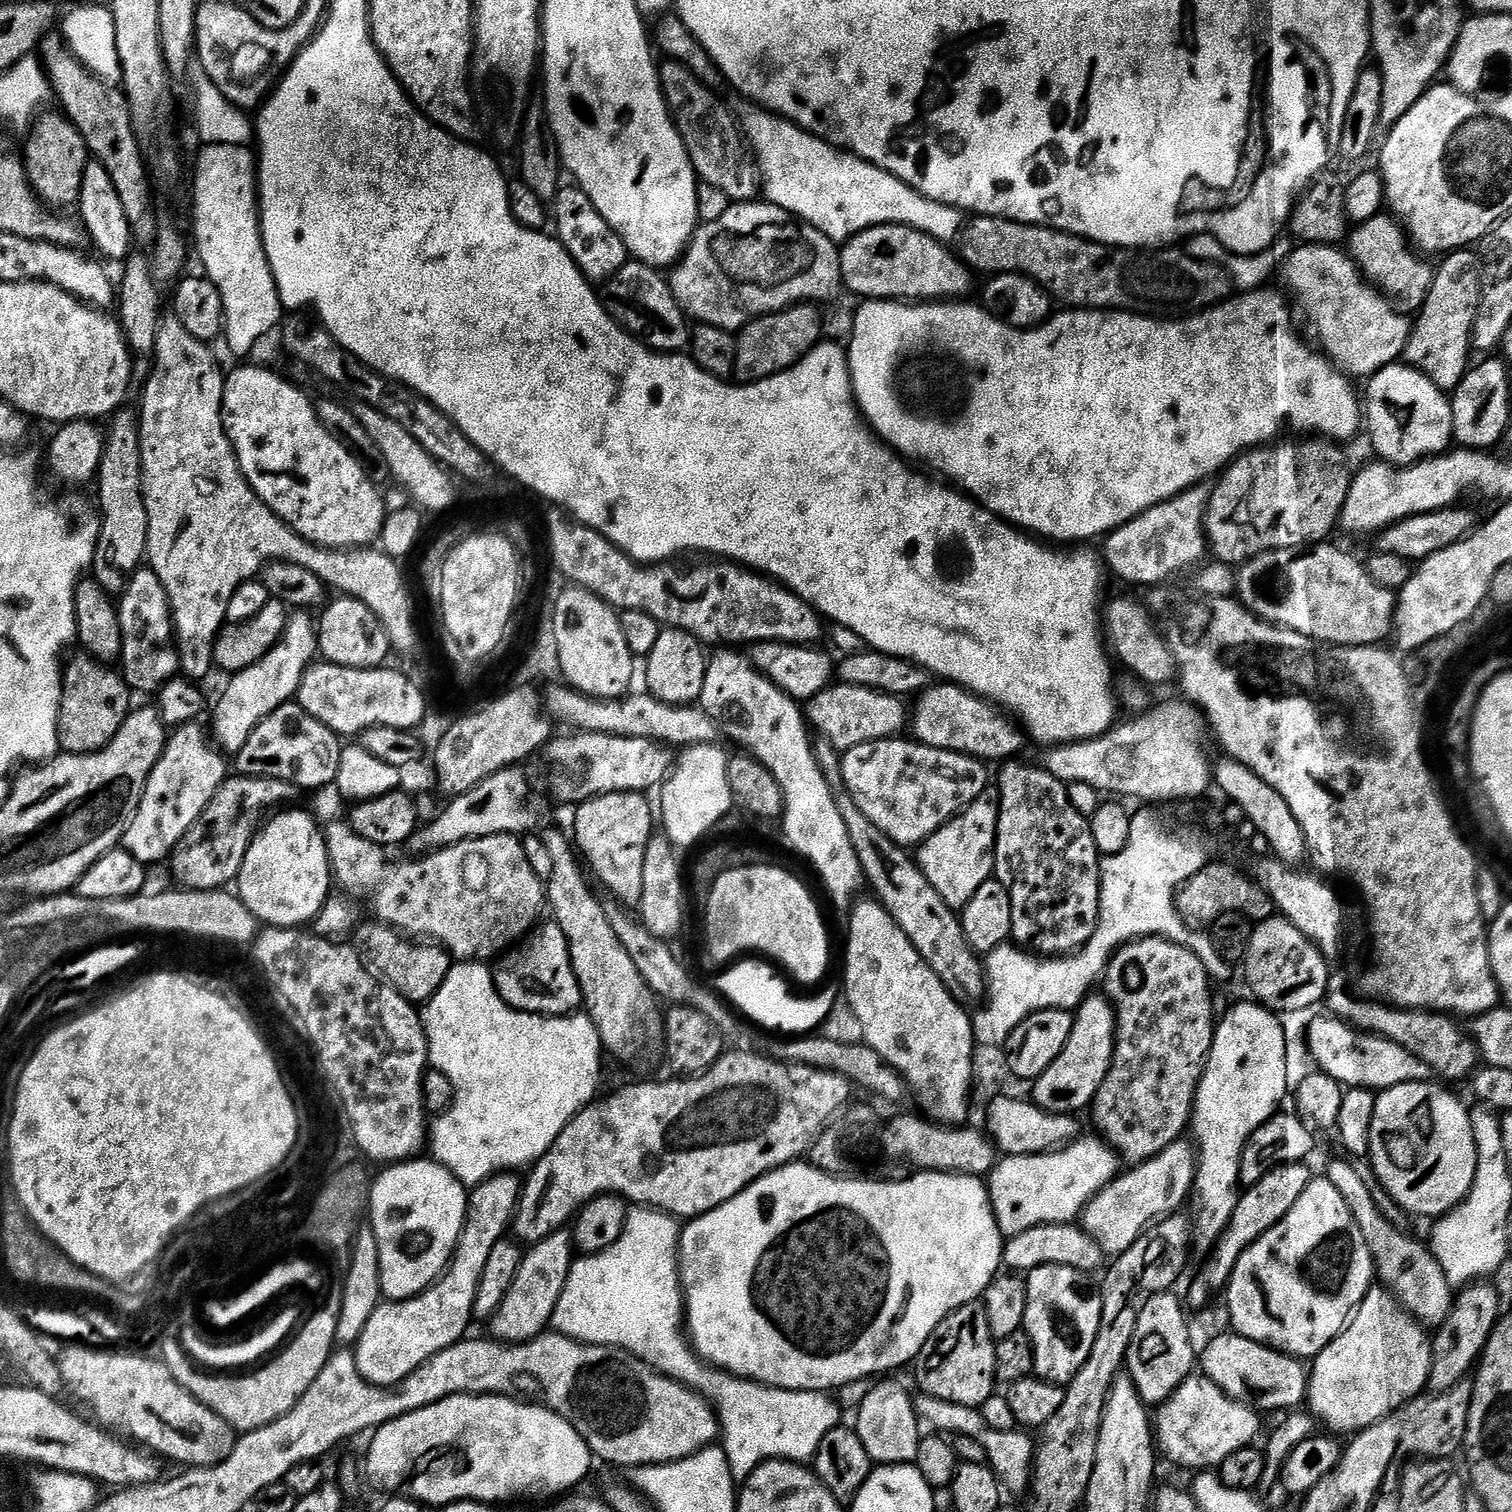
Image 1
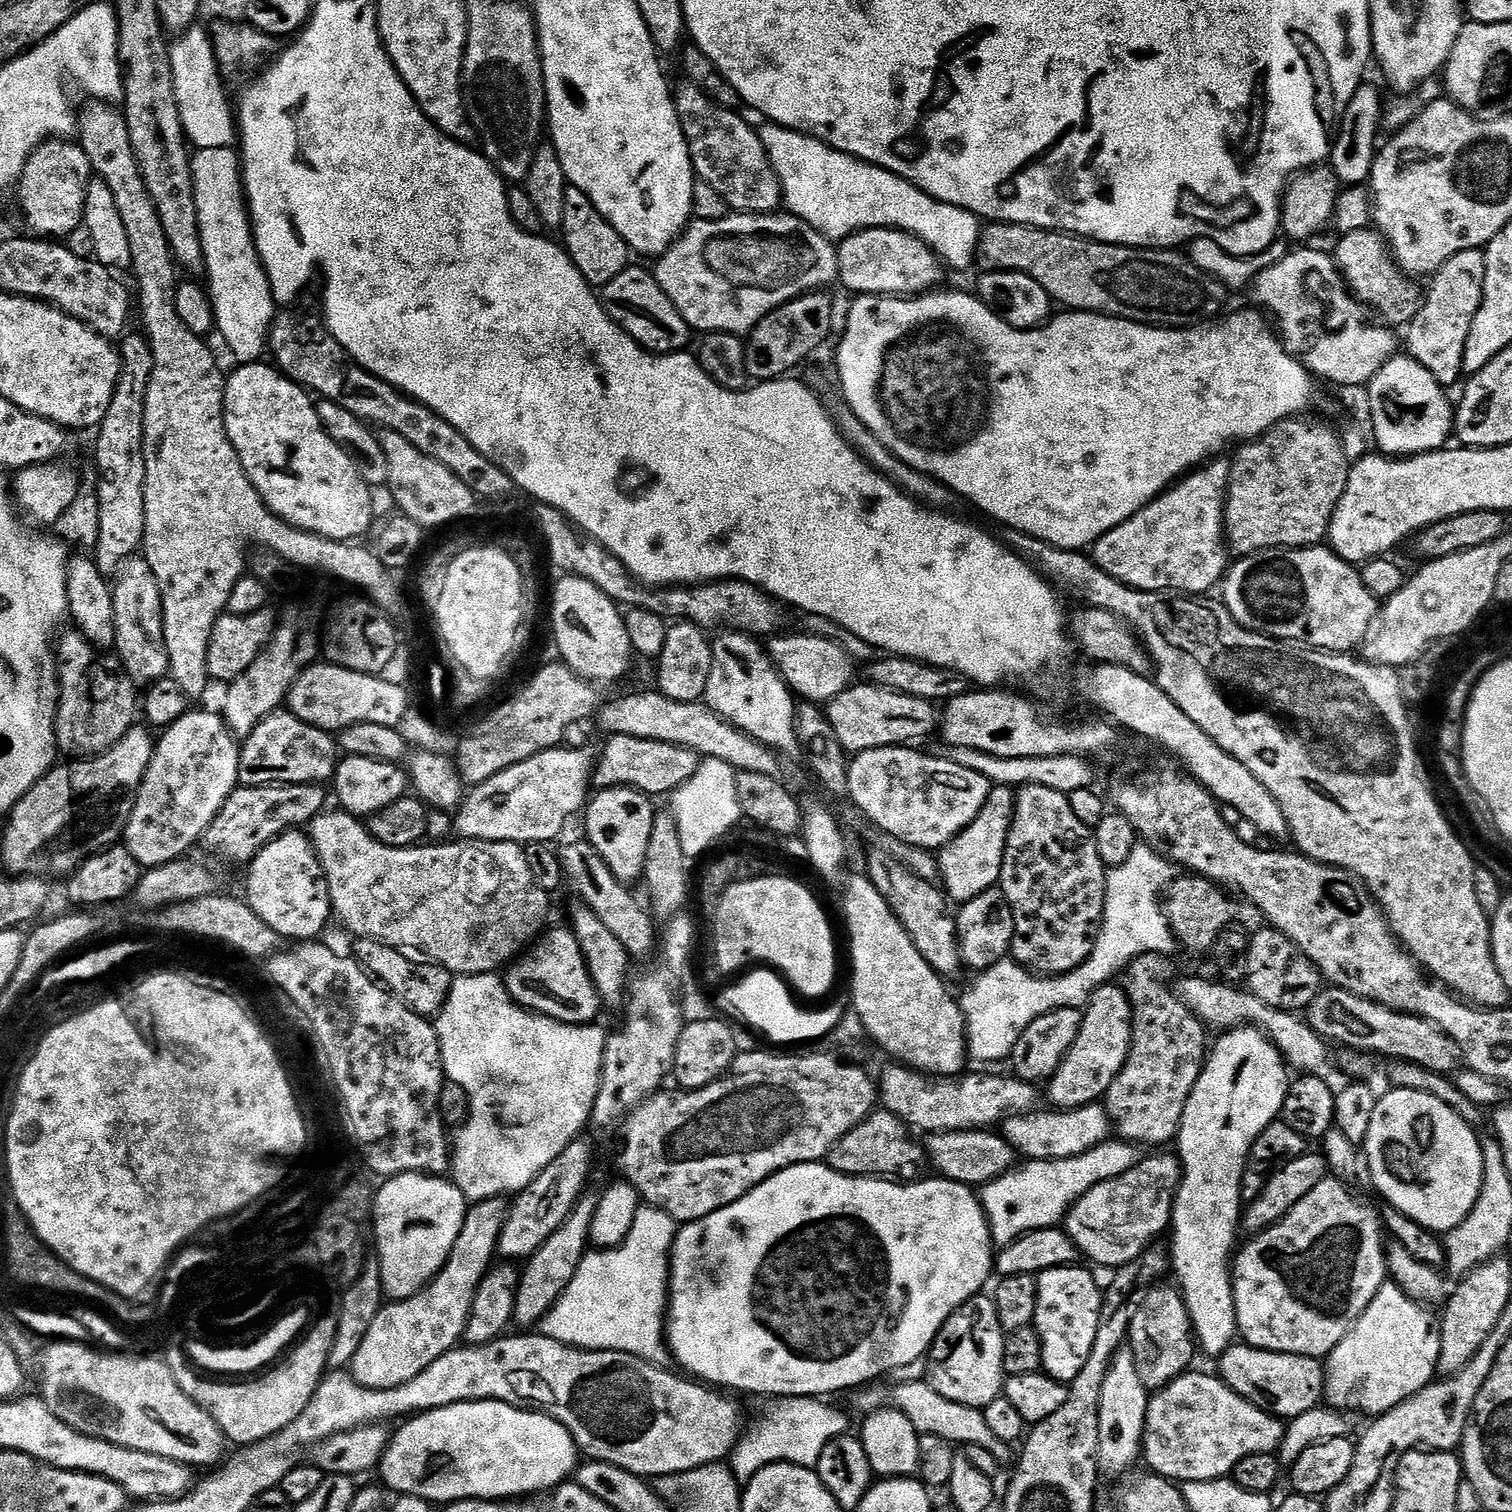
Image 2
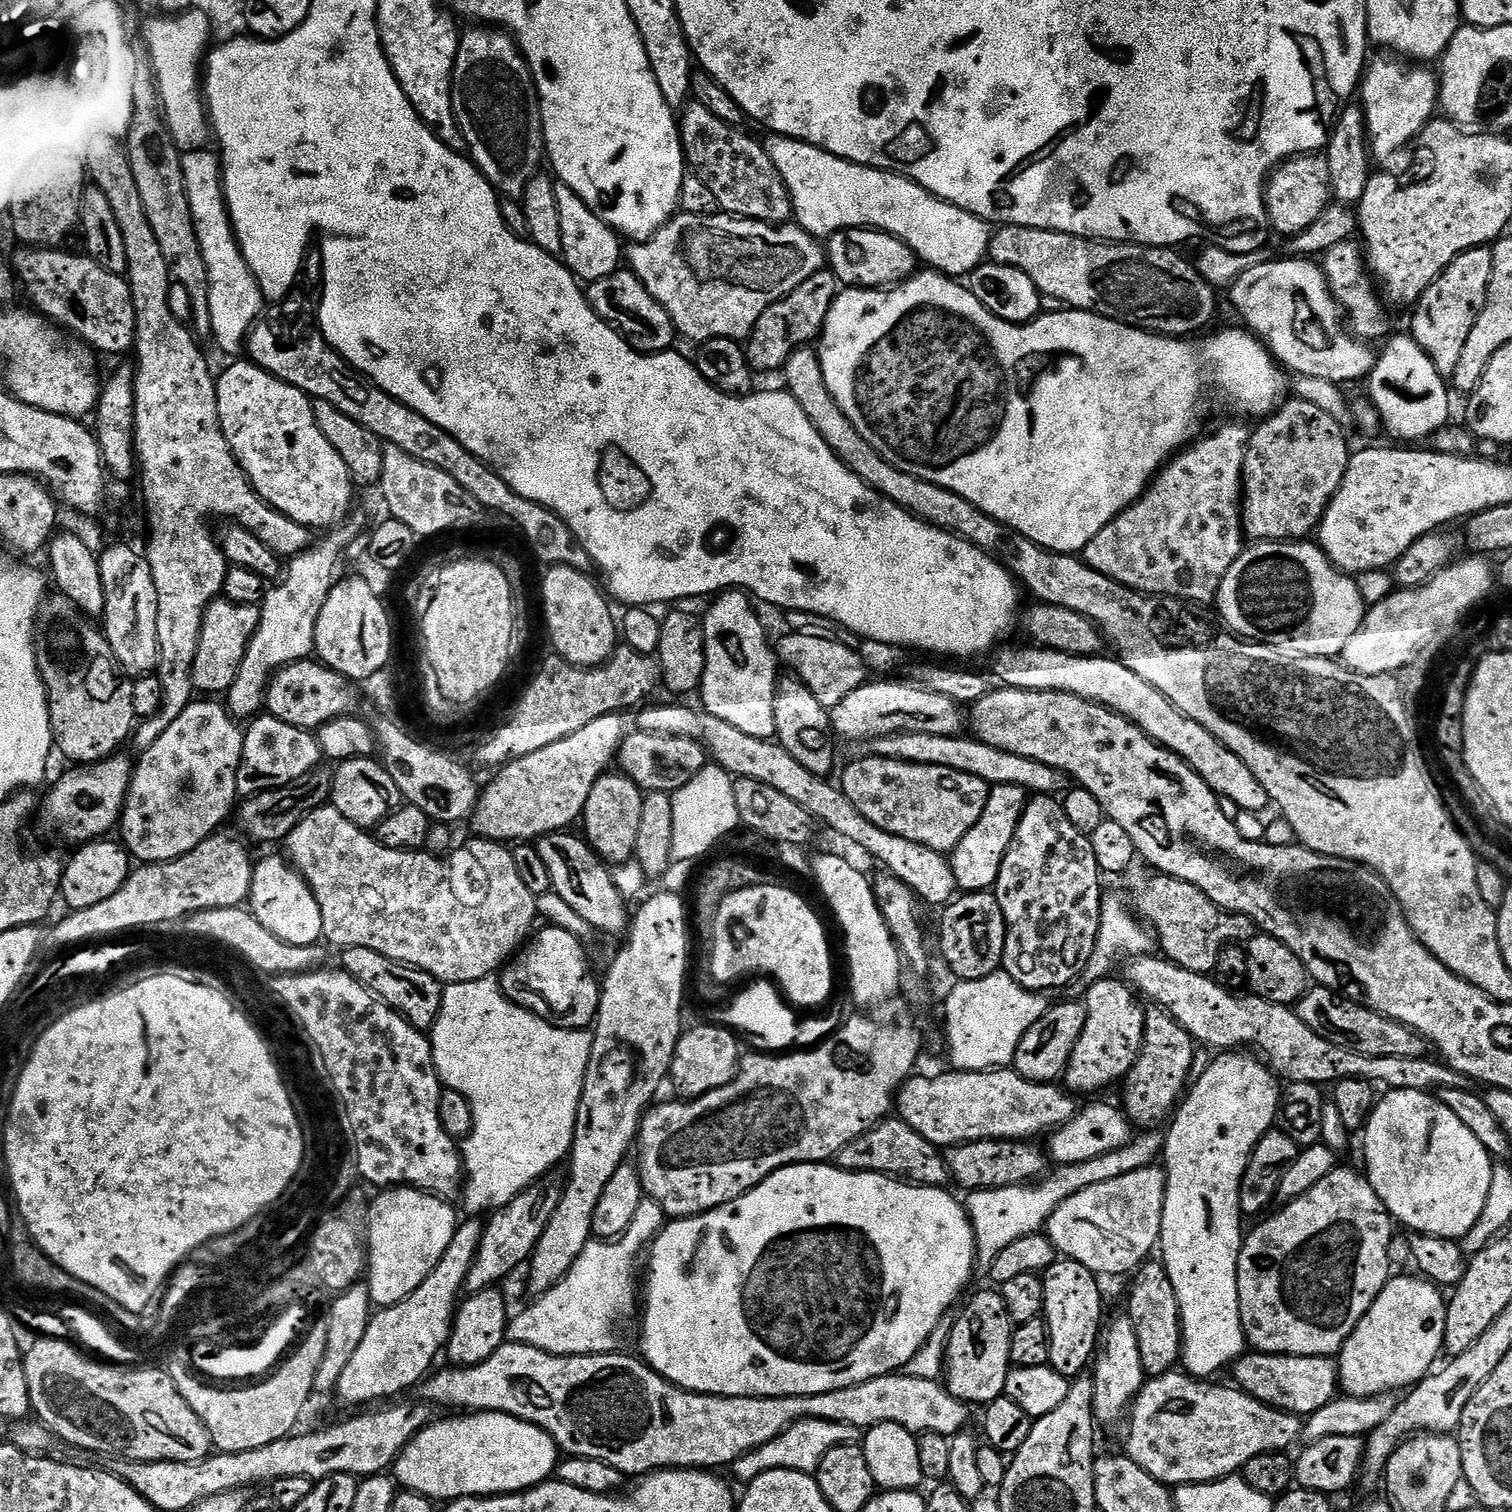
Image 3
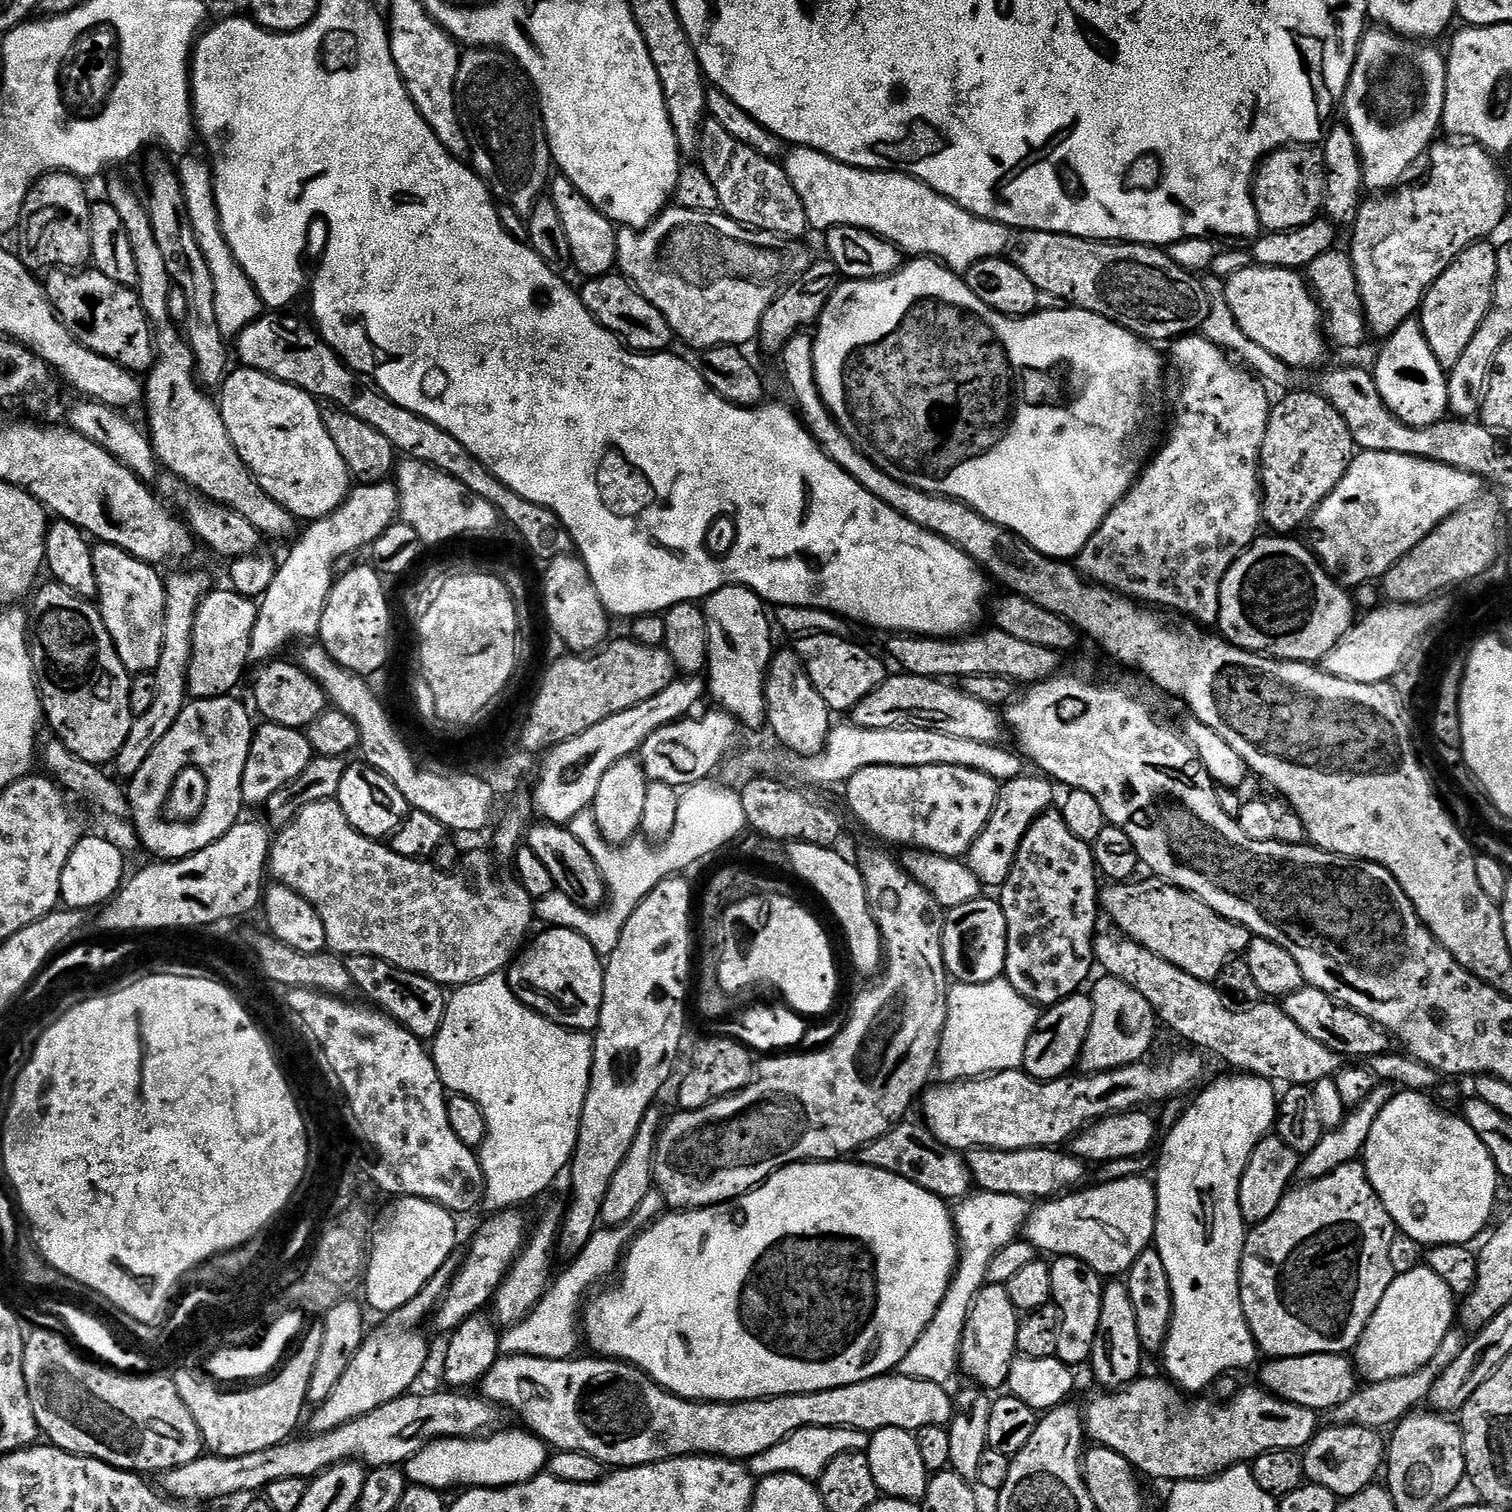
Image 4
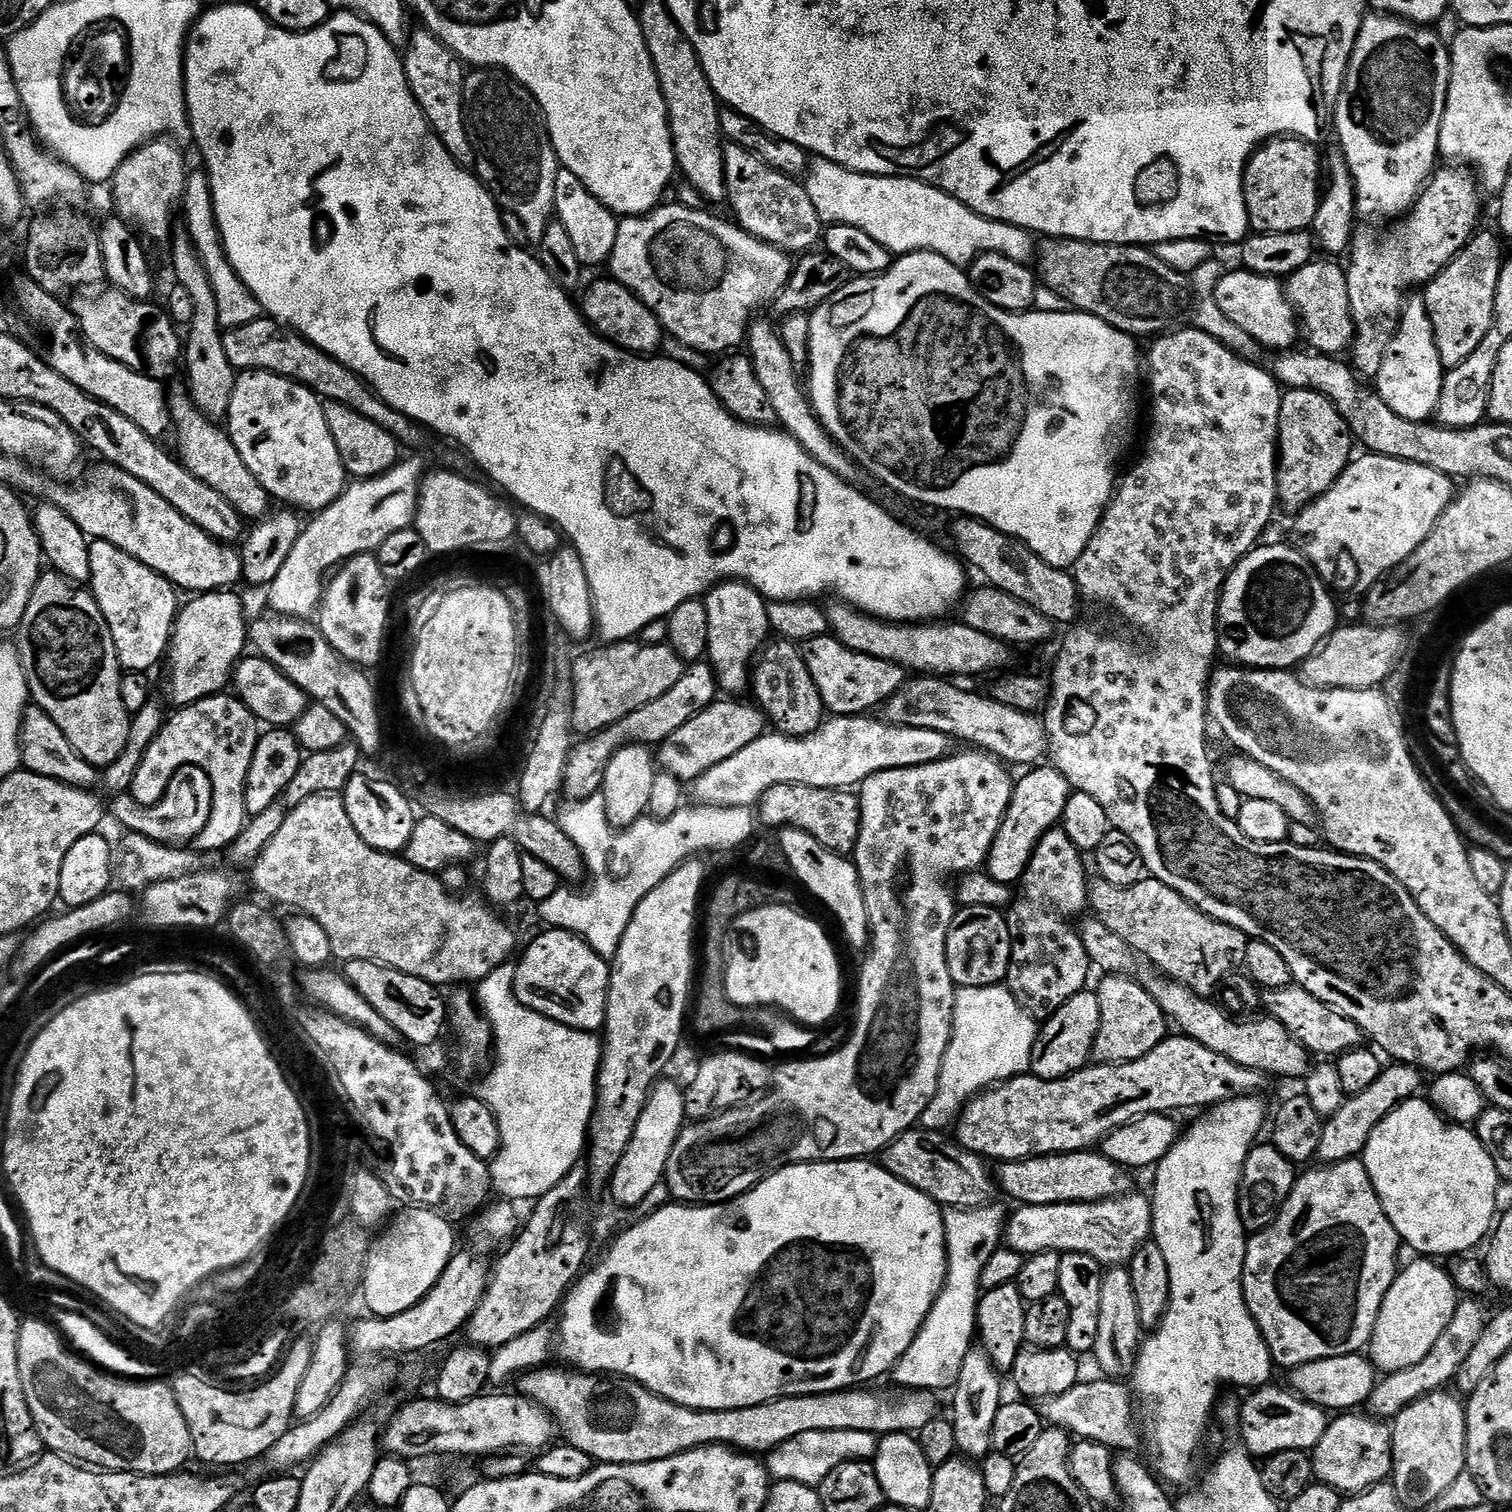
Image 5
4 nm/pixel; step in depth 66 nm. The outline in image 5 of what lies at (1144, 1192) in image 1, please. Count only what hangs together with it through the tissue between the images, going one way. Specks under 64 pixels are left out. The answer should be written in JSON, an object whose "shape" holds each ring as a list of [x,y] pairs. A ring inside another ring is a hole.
{"shape":[[[1133,1190],[1126,1196],[1115,1196],[1093,1204],[1051,1204],[1050,1206],[1017,1207],[1016,1213],[1006,1220],[1006,1244],[1027,1258],[1035,1252],[1077,1252],[1090,1254],[1101,1266],[1124,1266],[1131,1260],[1134,1250],[1152,1236],[1152,1202],[1147,1195],[1139,1196]]]}

